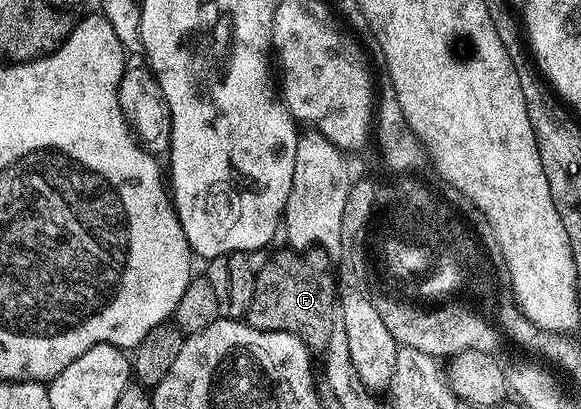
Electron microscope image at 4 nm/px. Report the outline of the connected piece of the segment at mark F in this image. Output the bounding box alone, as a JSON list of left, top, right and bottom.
[244,246,336,350]

